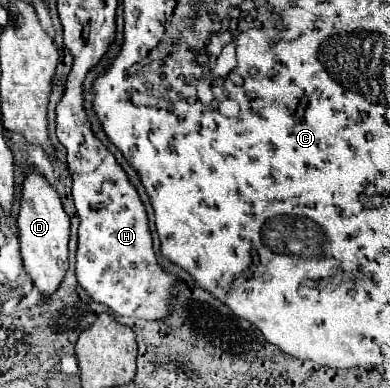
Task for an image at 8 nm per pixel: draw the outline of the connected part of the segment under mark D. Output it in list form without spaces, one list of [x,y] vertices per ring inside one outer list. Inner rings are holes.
[[[29,170],[21,186],[21,206],[19,206],[19,242],[21,256],[27,274],[33,284],[43,292],[43,296],[53,294],[67,272],[67,242],[69,242],[69,216],[63,210],[59,192],[41,176],[37,170]]]

